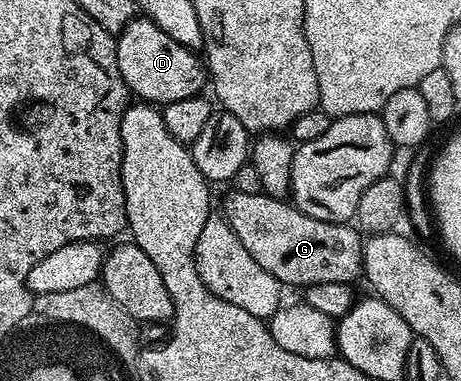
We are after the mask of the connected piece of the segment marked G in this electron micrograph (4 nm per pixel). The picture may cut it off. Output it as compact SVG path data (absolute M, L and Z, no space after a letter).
M234 191L230 195L231 197L220 209L221 216L225 217L228 227L232 227L236 239L240 239L244 251L248 251L248 255L252 255L252 259L256 259L256 263L260 263L260 267L264 267L264 271L268 271L268 275L275 277L283 286L305 287L316 283L336 283L337 281L350 283L353 282L354 276L362 273L364 241L353 224L337 225L320 219L312 219L283 198L268 197L263 192L242 194Z

